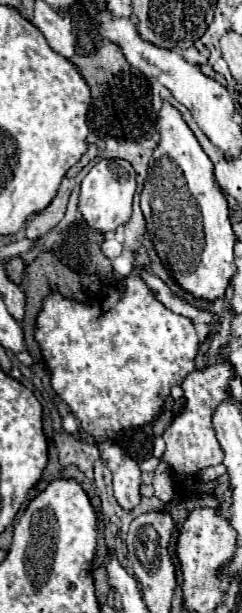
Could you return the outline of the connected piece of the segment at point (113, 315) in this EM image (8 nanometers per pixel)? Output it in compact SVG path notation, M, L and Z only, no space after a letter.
M140 250L132 274L128 274L118 282L120 288L104 290L104 302L100 304L100 308L88 308L74 300L66 300L60 294L50 294L44 300L42 312L38 314L38 328L36 328L36 340L50 370L52 388L70 406L72 414L80 420L82 428L98 440L102 458L108 460L108 468L112 470L114 476L114 498L128 512L134 510L142 498L140 468L132 458L128 458L122 452L122 448L118 448L112 442L112 438L122 428L142 426L150 422L160 412L166 396L170 394L170 388L174 384L182 384L186 374L194 370L194 358L200 350L200 340L196 336L194 324L188 318L164 308L150 294L148 286L140 280L138 274L140 270L146 270L148 262L150 260L146 256L146 250Z

